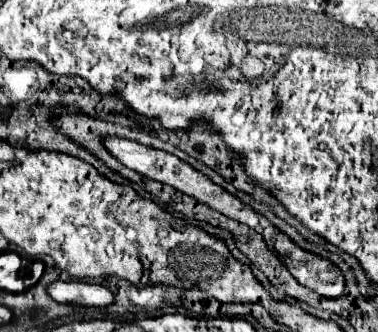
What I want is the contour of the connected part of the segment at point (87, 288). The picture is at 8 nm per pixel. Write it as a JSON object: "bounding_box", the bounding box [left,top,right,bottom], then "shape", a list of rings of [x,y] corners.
{"bounding_box":[47,280,113,306],"shape":[[[55,280],[47,286],[47,294],[55,302],[63,302],[63,304],[79,302],[83,306],[109,306],[113,302],[113,294],[109,292],[109,288],[81,280],[69,280],[69,282]]]}

